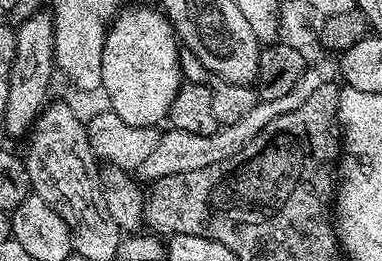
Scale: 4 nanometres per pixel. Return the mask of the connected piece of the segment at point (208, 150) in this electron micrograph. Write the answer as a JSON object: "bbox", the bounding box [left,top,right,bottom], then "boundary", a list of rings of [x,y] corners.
{"bbox":[137,60,339,182],"boundary":[[[323,60],[313,65],[308,65],[306,70],[299,78],[298,83],[291,88],[286,95],[276,100],[267,102],[258,101],[251,112],[243,116],[242,120],[236,121],[235,124],[220,127],[217,132],[211,136],[198,136],[194,133],[183,132],[182,129],[170,127],[158,137],[156,146],[151,150],[147,159],[143,160],[137,171],[138,177],[145,182],[154,182],[163,176],[173,176],[180,172],[195,171],[200,168],[210,167],[211,164],[217,164],[223,159],[230,159],[235,153],[244,150],[245,146],[255,138],[271,122],[277,119],[279,115],[286,115],[299,108],[303,101],[307,100],[316,89],[321,88],[336,79],[339,72],[339,66],[336,61]]]}

